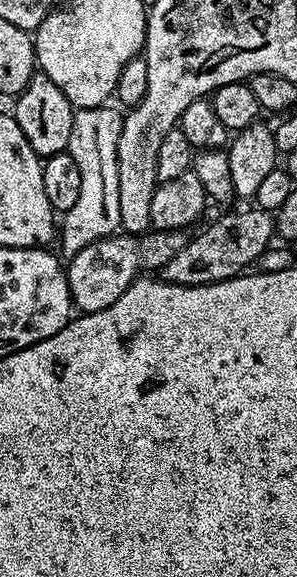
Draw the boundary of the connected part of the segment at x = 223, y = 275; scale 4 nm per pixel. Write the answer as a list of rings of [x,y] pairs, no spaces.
[[[250,207],[251,209],[243,209],[240,213],[227,213],[224,217],[219,217],[212,223],[208,229],[203,229],[199,233],[199,237],[192,236],[186,243],[185,247],[181,247],[181,251],[177,251],[177,255],[173,255],[173,259],[169,259],[169,263],[163,266],[161,277],[164,281],[171,281],[174,285],[212,285],[218,281],[227,281],[231,277],[238,277],[251,265],[267,248],[271,245],[271,236],[276,236],[274,216],[266,209],[258,207]]]

